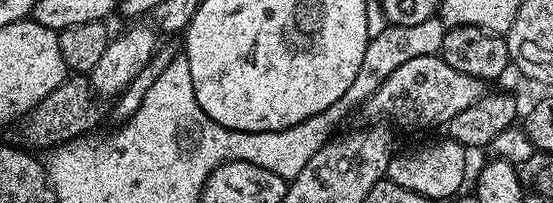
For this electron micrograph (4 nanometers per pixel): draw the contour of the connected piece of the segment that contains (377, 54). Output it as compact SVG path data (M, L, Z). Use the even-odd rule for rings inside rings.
M434 16L416 26L387 25L385 30L376 38L368 39L365 55L361 58L360 69L357 70L352 85L341 96L344 116L348 119L355 112L355 109L358 107L360 109L363 105L366 105L369 97L402 63L409 62L412 58L438 55L441 44L444 42L446 29L442 19Z

